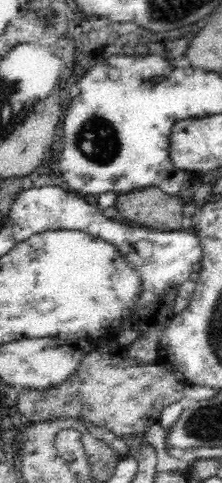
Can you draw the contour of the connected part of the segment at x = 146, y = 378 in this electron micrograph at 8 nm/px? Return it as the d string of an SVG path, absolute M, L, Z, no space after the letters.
M90 349L90 352L87 353L87 357L83 360L82 366L76 370L74 375L70 375L64 383L60 385L48 389L32 389L32 388L21 388L20 395L18 395L18 409L20 409L20 413L28 419L28 423L50 423L50 421L54 421L54 419L62 418L62 419L76 419L78 421L86 421L86 423L92 423L94 427L102 427L110 430L114 435L118 437L124 437L124 435L142 435L142 433L146 433L146 429L150 429L154 423L160 422L160 412L164 407L168 407L168 405L172 405L172 403L178 403L178 401L182 401L187 404L185 400L185 384L183 384L171 371L158 366L157 364L151 365L138 365L135 363L131 363L125 365L121 359L112 358L112 355L104 355L104 353L100 353L100 351L93 351Z

